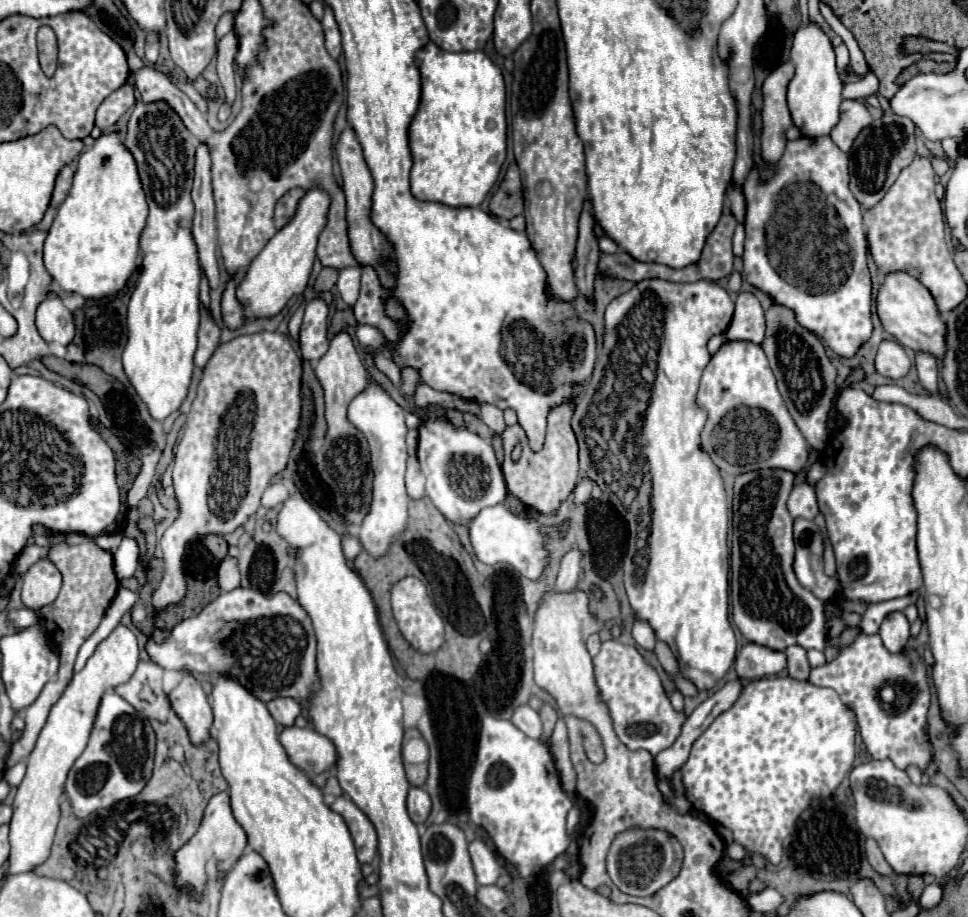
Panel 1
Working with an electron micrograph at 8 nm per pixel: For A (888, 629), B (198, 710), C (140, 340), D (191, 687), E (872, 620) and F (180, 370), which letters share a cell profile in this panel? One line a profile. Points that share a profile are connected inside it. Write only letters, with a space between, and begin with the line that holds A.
A
B D
C F
E

